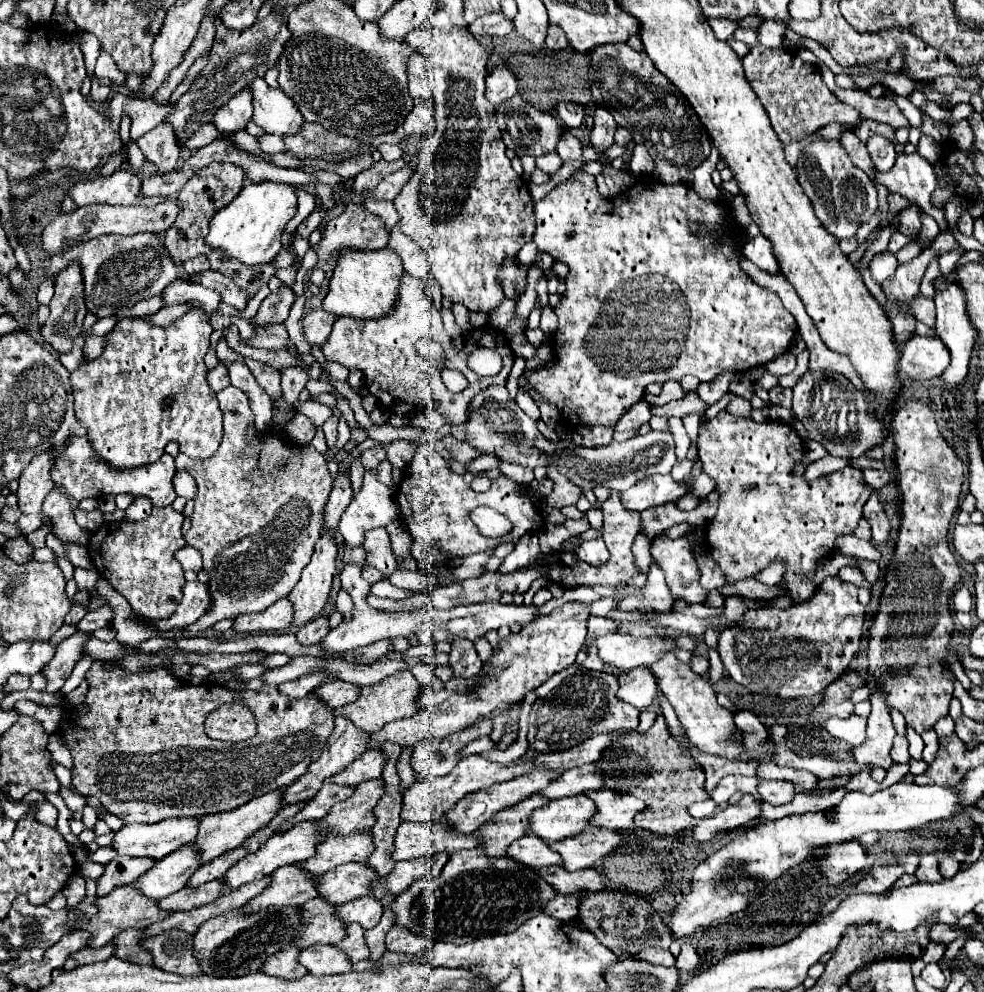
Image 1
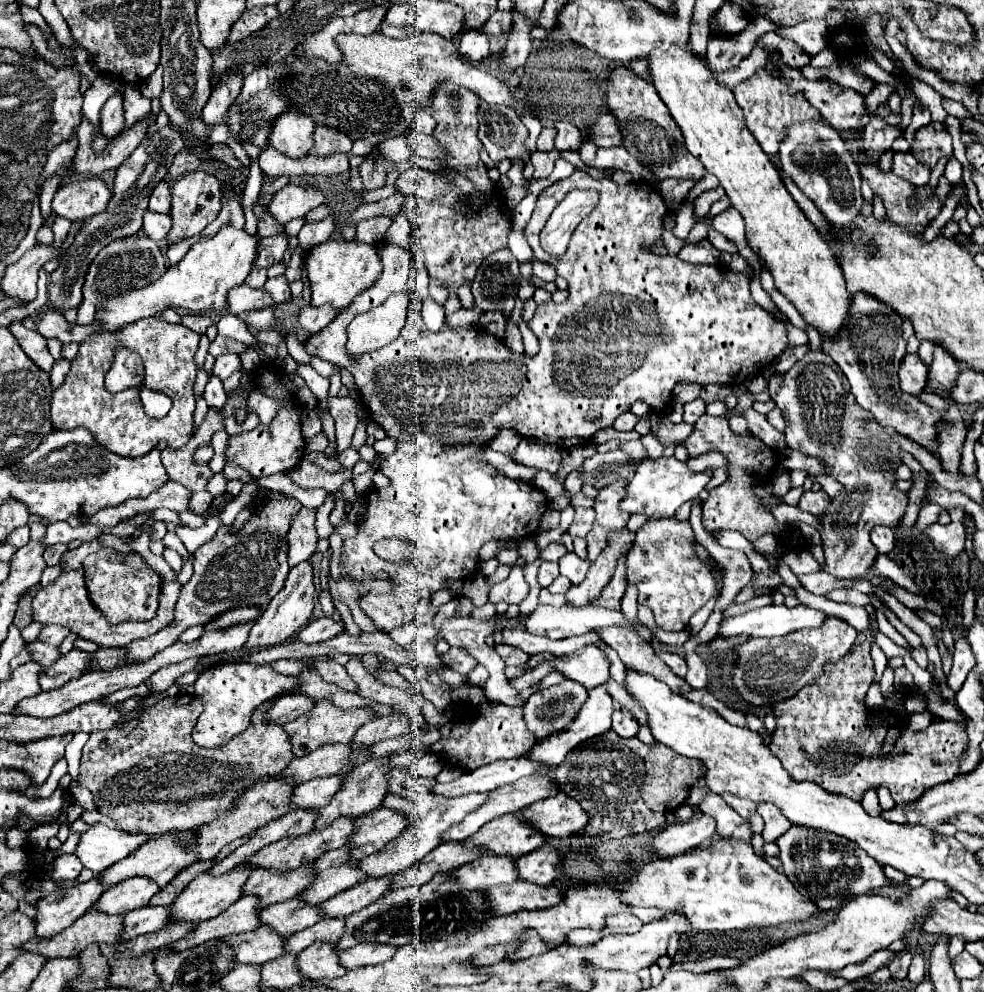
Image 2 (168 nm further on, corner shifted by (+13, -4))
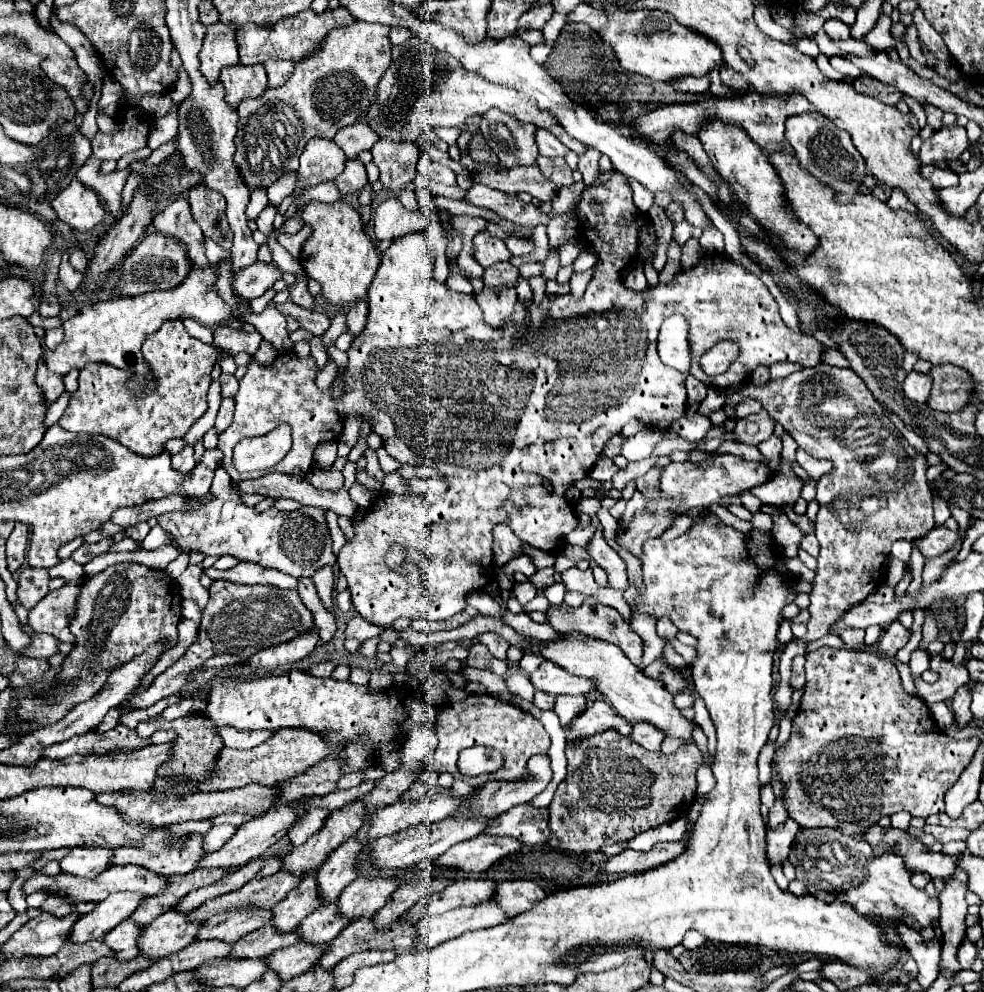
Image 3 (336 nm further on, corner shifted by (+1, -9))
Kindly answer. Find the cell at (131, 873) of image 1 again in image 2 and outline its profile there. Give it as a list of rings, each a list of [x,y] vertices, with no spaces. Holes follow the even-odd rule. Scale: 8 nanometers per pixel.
[[[97,877],[91,881],[69,887],[65,895],[49,893],[37,903],[37,915],[35,915],[35,935],[41,939],[51,939],[59,935],[63,929],[75,923],[77,917],[85,915],[89,907],[101,897],[101,893],[107,887],[97,883]]]

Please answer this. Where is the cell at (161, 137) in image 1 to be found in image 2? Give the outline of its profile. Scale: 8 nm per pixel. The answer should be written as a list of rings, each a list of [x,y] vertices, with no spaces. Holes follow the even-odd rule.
[[[161,181],[161,183],[153,189],[151,199],[149,199],[149,211],[165,213],[165,215],[171,213],[171,189],[169,189],[167,181]]]

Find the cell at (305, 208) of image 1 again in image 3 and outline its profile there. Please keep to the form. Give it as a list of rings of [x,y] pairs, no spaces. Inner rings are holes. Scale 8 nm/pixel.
[[[313,200],[303,208],[301,216],[305,224],[313,226],[313,234],[303,244],[301,250],[301,264],[305,268],[305,274],[321,284],[321,296],[325,298],[325,302],[343,306],[355,300],[365,300],[367,288],[377,274],[381,258],[373,242],[363,232],[359,212],[341,200],[337,202]]]

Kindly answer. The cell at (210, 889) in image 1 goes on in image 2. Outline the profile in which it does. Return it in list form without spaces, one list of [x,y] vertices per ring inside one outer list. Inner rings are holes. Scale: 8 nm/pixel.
[[[141,907],[123,917],[123,931],[119,941],[125,943],[137,935],[159,931],[169,923],[169,907]]]

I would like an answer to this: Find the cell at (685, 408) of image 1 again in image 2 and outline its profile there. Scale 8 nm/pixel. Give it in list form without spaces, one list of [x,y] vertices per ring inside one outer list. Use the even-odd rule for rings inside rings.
[[[627,411],[627,413],[619,415],[619,419],[613,423],[613,429],[617,429],[617,431],[633,431],[633,427],[635,427],[637,421],[639,421],[639,417]]]

